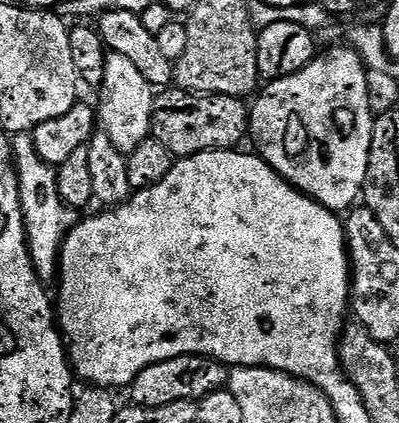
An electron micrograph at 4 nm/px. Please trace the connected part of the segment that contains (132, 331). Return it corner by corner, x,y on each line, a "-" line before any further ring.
231,149
228,151
205,151
179,158
175,162
174,168
168,172
156,185
143,187
135,190
125,203
119,203
113,209
106,209
101,212
103,215
94,215
91,219
86,219
83,223
75,222
70,227
68,234
62,240
60,252
60,282
58,287
58,299
56,295
56,319
60,324
60,330
64,336
64,342
68,348
68,358
72,364
72,370
79,380
87,384
103,389
115,389
114,387
129,388
136,376
148,365
156,365
160,361
168,361
172,357
184,357
185,355
207,355
209,359
214,359
218,363
225,363
227,368
235,367
267,367
272,371
282,371
285,375
293,375
296,379
303,379
306,383
311,383
314,388
321,391
327,399
337,400
338,386
344,383
344,368
340,358
340,332
342,327
342,314
347,314
348,304
352,299
352,260
348,254
348,240
344,230
344,223
335,212
329,211
322,204
311,199
309,195
302,194
301,191
286,182
281,175
277,175
273,169
266,164
257,154
245,155
242,149

